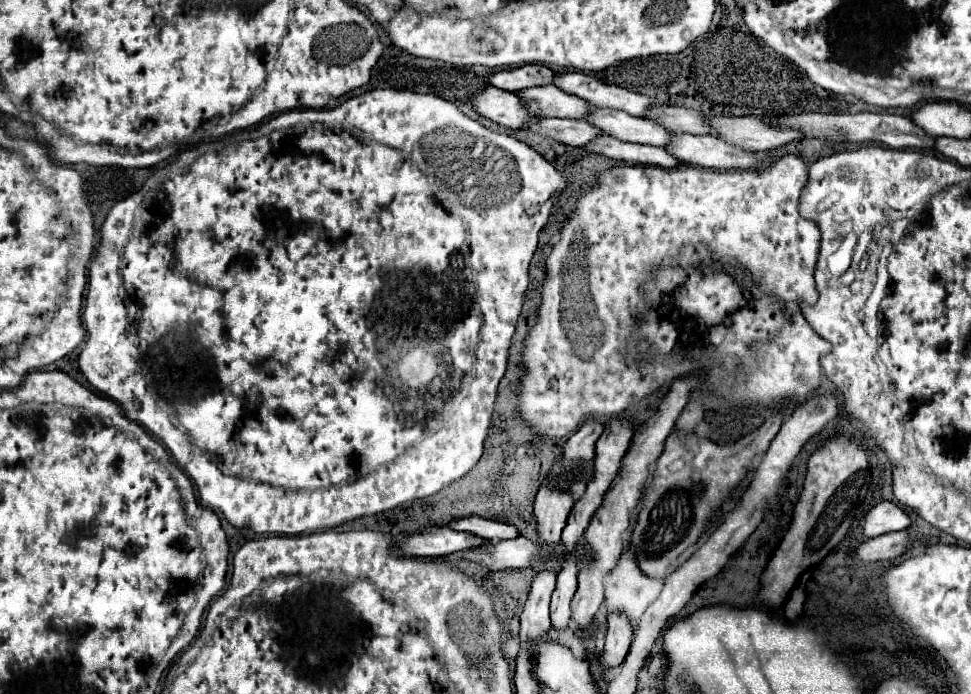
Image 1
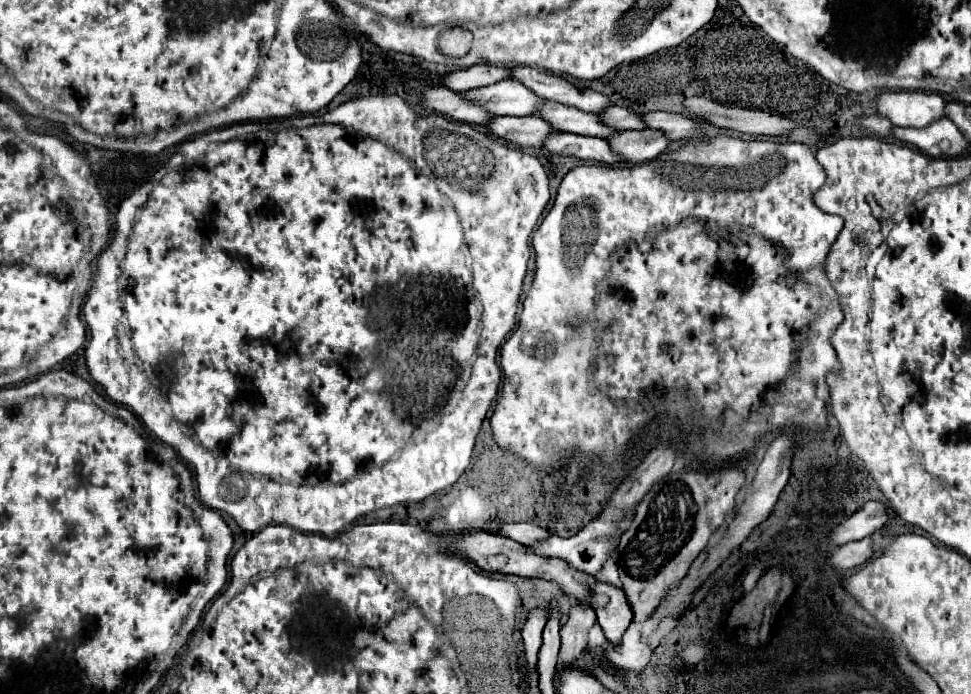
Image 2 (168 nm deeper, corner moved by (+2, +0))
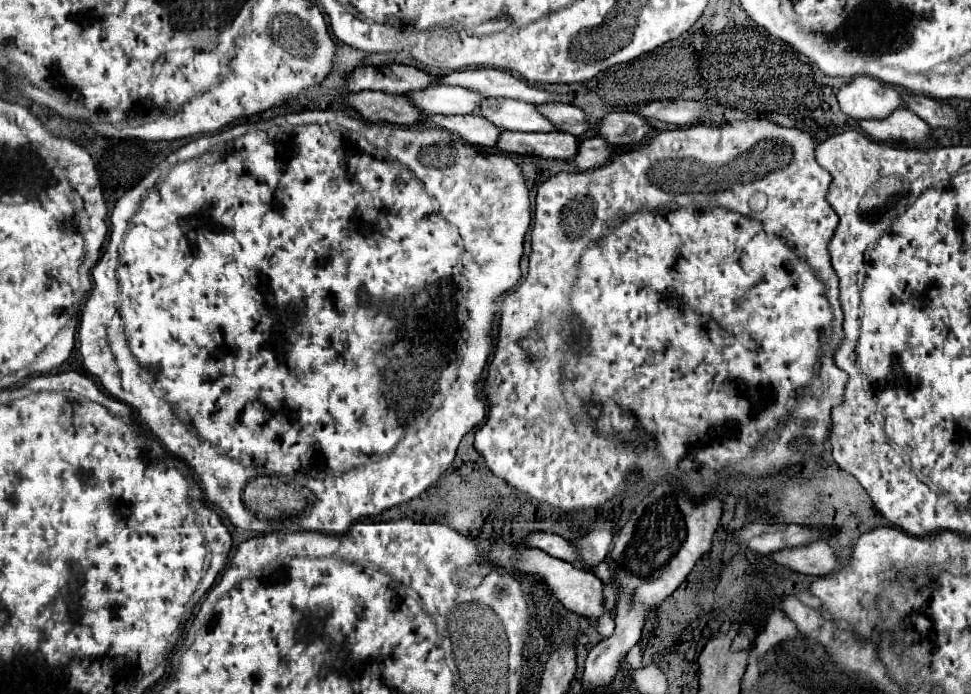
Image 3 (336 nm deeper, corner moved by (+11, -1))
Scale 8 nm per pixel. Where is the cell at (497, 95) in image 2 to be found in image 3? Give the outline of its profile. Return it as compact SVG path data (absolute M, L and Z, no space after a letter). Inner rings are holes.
M431 85L423 91L409 91L405 93L415 109L429 113L443 113L443 115L463 115L475 113L479 103L483 101L481 95L469 91L465 87L451 87L451 85Z

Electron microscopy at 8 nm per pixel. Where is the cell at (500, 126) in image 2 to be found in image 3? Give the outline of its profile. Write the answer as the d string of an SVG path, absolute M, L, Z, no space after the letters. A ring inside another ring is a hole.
M427 115L419 123L447 129L449 133L459 135L463 141L483 147L495 147L497 135L501 133L499 127L493 127L493 123L477 115Z

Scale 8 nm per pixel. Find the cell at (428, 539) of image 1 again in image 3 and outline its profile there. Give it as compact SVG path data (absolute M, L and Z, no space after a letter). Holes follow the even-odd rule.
M497 543L491 553L489 553L489 561L493 565L503 565L503 567L515 567L519 571L527 571L527 573L533 573L533 575L539 575L551 589L551 593L573 613L579 613L579 615L585 615L585 617L591 617L591 619L597 619L605 607L603 607L603 583L591 573L591 571L585 571L585 569L579 569L563 559L557 559L557 557L551 557L547 555L545 551L541 549L525 549L523 553L513 549L511 545L507 543Z

